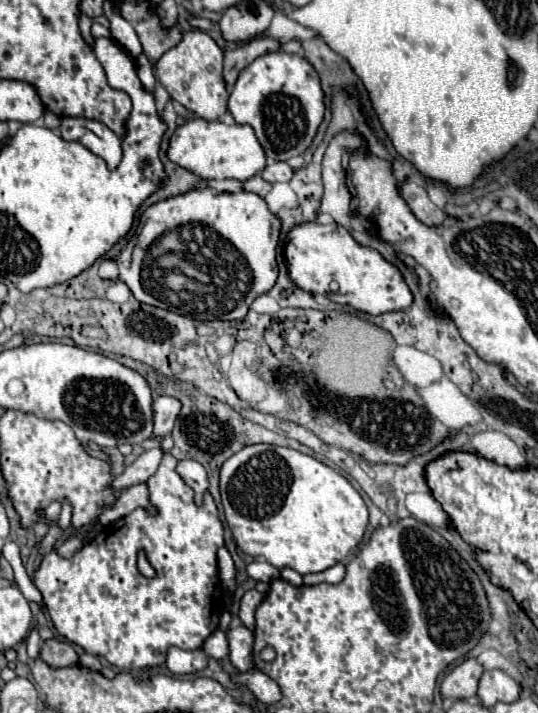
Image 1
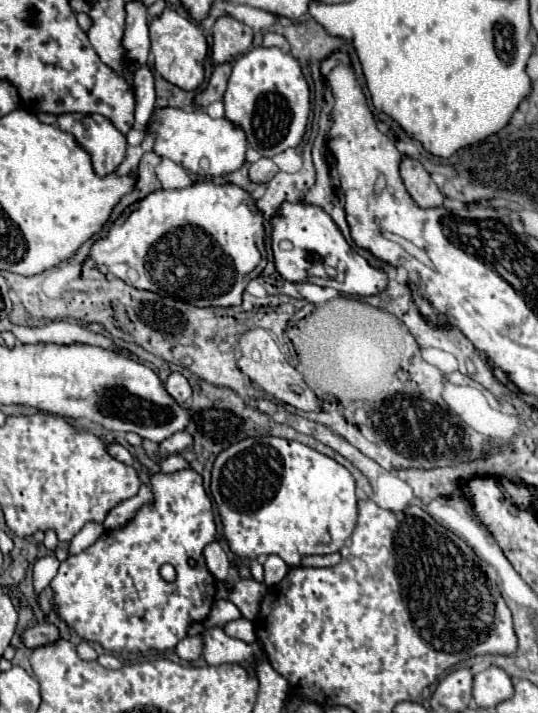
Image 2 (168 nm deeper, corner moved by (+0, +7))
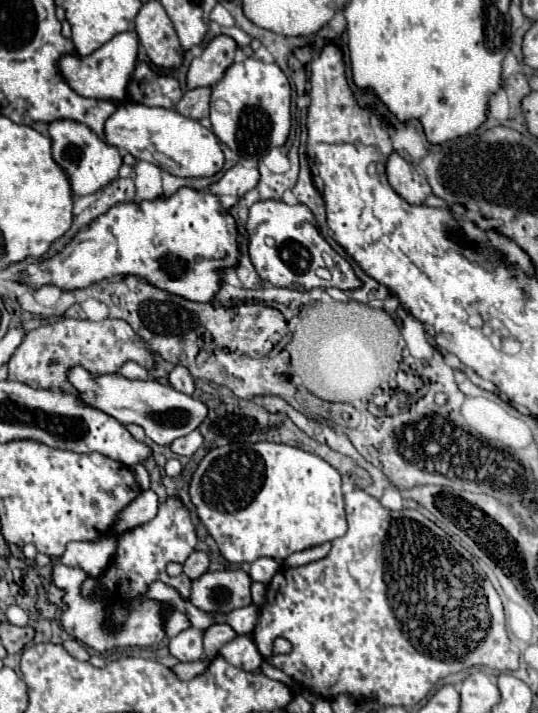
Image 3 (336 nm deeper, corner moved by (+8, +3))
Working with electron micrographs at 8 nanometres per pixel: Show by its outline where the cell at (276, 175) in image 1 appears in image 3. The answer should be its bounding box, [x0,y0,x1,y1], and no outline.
[211,163,259,197]

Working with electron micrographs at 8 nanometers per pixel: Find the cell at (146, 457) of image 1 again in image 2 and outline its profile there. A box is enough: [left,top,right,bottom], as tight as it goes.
[159,431,193,455]

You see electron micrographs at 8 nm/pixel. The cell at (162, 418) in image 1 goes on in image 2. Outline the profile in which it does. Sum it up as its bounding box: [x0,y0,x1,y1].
[165,371,193,405]

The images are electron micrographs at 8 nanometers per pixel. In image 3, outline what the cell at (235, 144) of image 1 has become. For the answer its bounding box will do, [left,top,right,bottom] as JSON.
[105,103,225,177]

